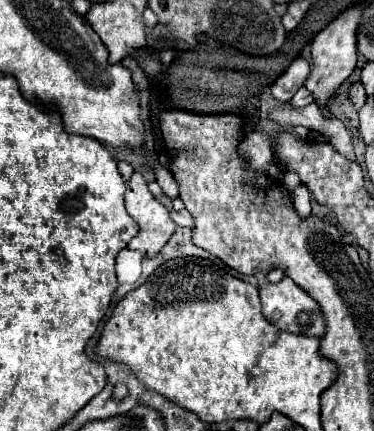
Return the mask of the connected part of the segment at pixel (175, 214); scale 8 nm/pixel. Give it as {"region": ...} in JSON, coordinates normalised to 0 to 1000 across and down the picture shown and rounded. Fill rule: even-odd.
{"region":[[[492,485],[492,490],[455,490],[455,503],[460,503],[460,513],[465,513],[471,522],[508,527],[508,531],[519,527],[519,503],[508,503],[497,485]]]}

